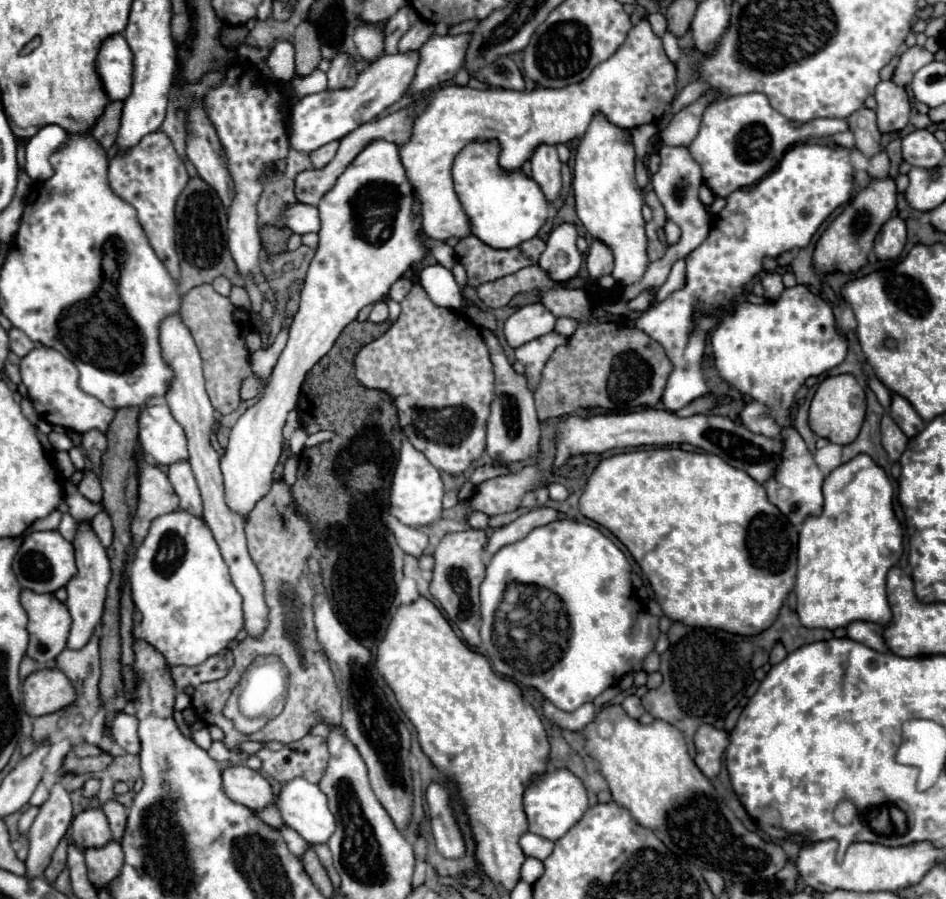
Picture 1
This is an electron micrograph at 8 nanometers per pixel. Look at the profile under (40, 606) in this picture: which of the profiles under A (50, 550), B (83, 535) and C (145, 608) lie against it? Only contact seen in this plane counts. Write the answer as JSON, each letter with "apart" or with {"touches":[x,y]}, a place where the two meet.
{"A":{"touches":[38,592]},"B":{"touches":[71,623]},"C":"apart"}

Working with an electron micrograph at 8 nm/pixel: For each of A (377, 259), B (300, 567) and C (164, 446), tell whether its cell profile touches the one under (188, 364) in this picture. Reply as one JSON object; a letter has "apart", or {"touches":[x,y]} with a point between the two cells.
{"A":{"touches":[224,492]},"B":{"touches":[262,582]},"C":{"touches":[179,424]}}

